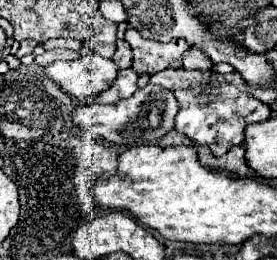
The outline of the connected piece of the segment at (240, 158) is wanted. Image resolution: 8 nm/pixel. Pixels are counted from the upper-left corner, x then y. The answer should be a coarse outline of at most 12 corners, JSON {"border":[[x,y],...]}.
{"border":[[232,147],[226,155],[212,155],[212,169],[240,177],[254,175],[246,167],[244,147]]}

